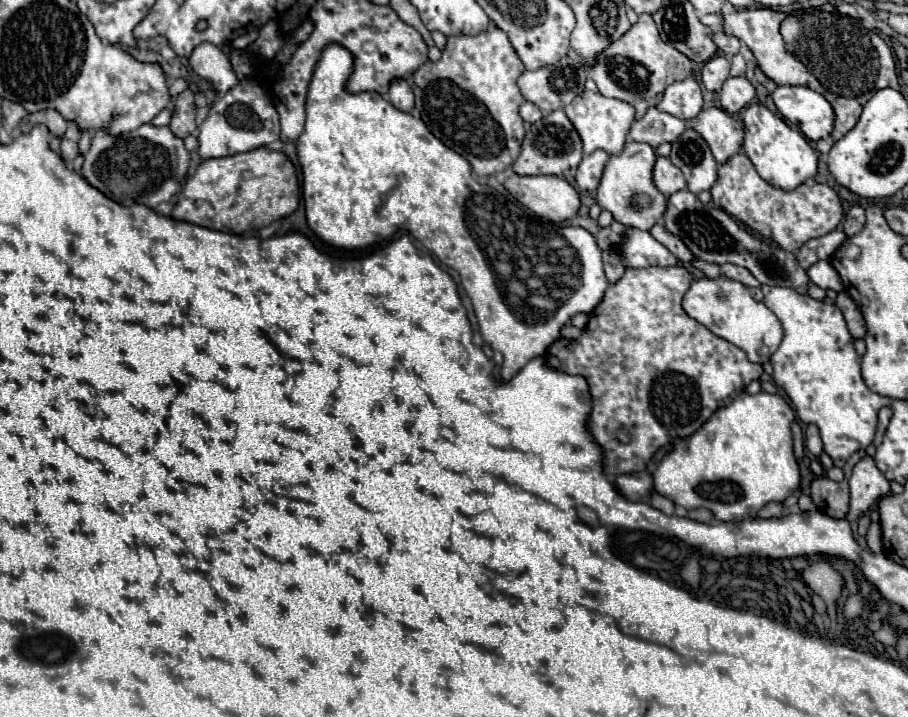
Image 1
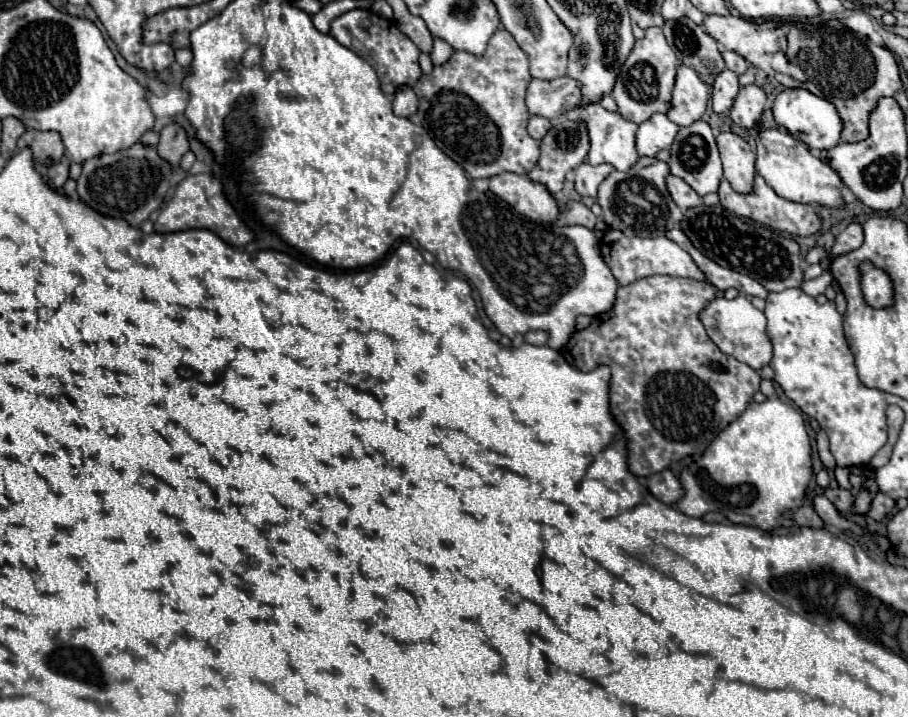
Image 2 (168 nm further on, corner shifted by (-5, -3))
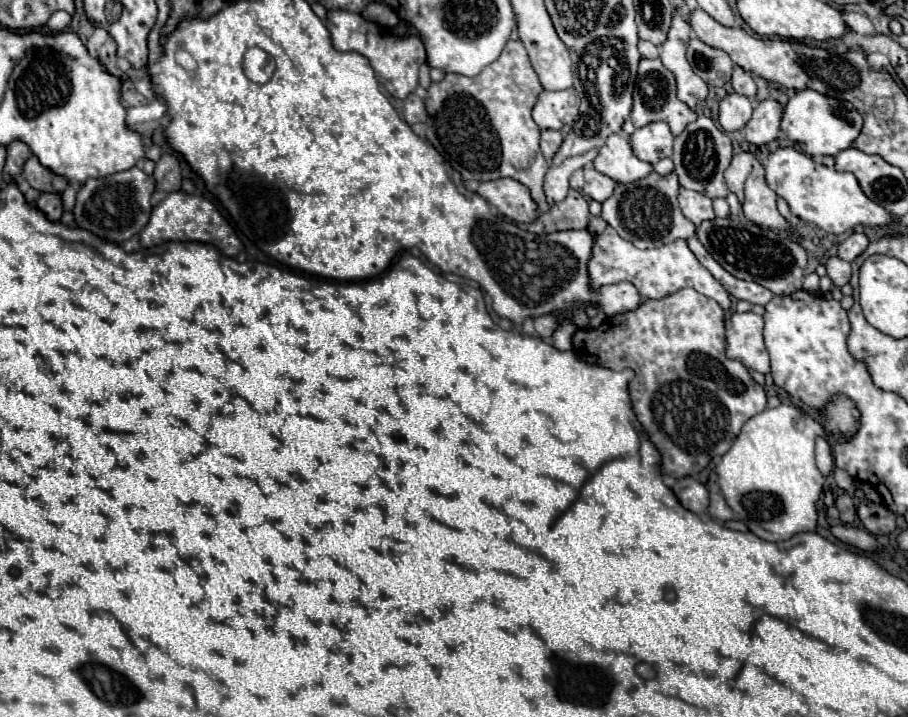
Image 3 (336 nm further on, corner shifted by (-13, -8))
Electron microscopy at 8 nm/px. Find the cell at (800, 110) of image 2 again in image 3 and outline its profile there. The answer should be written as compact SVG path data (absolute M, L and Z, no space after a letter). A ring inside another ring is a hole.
M801 90L793 98L789 98L785 112L783 112L783 120L781 120L783 134L791 142L799 144L799 148L813 158L815 156L837 156L841 150L853 144L861 128L863 128L863 118L851 102L823 96L815 90Z

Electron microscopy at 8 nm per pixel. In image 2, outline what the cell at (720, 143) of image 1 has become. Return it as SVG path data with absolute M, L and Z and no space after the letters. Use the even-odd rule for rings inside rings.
M723 131L717 135L717 147L721 153L725 179L735 191L749 193L755 175L755 151L751 145L743 137Z

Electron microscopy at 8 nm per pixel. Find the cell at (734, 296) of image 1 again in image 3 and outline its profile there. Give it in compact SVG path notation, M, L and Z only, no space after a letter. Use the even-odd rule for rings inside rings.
M755 312L733 314L727 328L727 354L761 374L769 372L769 354L763 344L763 316Z

